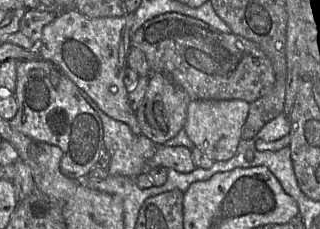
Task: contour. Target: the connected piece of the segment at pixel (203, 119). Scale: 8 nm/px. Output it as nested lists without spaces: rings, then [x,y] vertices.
[[[191,100],[187,107],[184,130],[194,143],[208,157],[216,161],[232,158],[240,140],[243,125],[249,113],[250,104],[246,101],[233,100]]]

